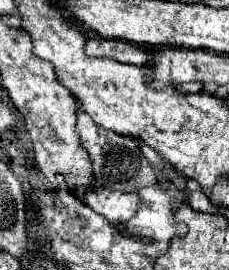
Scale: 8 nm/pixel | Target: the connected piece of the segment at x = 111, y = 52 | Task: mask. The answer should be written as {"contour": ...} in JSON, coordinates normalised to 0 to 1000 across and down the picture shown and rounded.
{"contour":[[[393,144],[384,167],[376,167],[376,196],[393,211],[489,211],[489,219],[515,219],[533,233],[576,233],[576,241],[646,241],[655,226],[655,204],[594,174],[585,159],[559,159],[541,144]]]}

